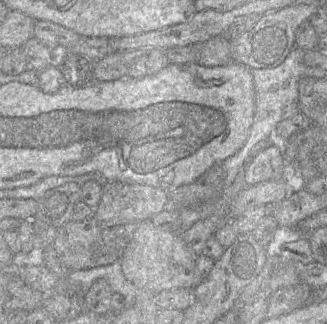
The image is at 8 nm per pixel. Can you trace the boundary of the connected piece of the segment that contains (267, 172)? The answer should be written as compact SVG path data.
M275 144L269 145L250 157L244 170L245 187L252 187L276 178L275 176L282 171L283 157L284 154Z

